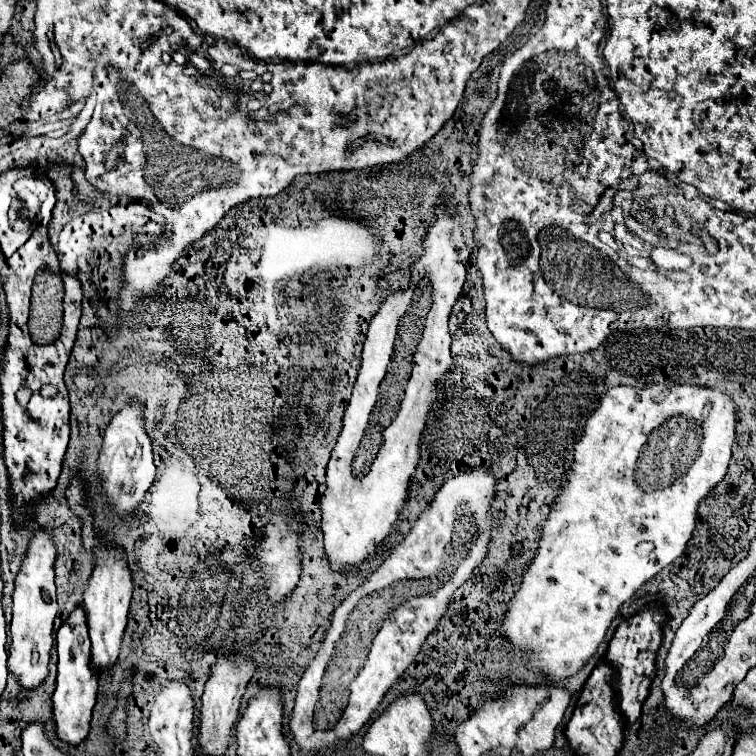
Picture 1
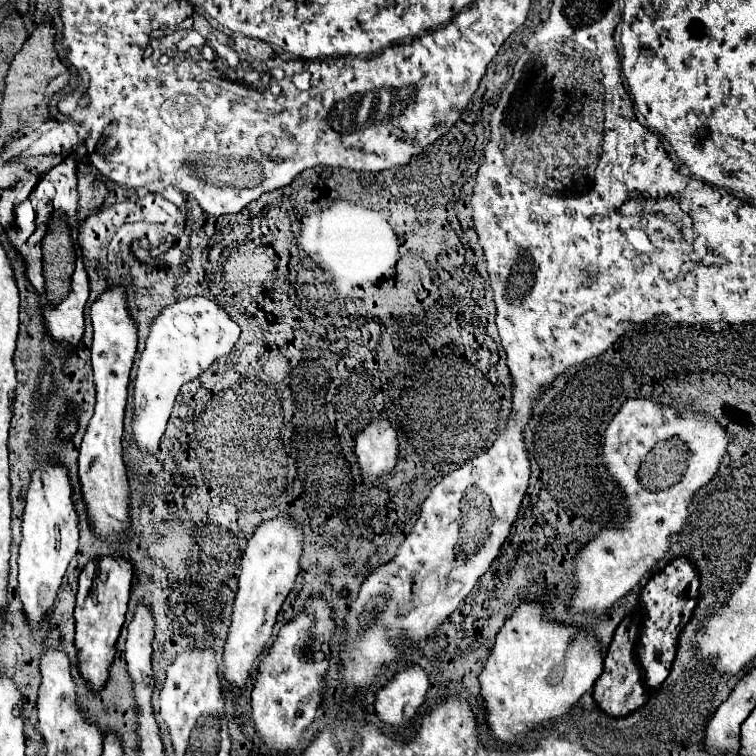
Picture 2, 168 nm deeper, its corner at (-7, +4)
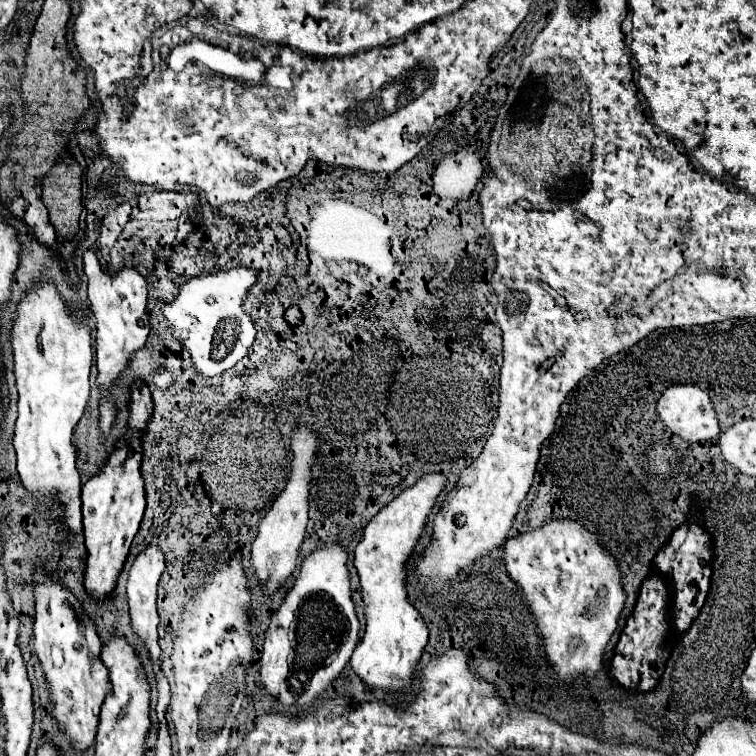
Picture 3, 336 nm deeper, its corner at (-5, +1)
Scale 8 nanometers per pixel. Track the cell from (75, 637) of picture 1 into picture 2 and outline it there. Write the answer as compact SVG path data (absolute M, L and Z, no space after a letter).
M97 558L89 562L79 576L79 592L75 604L75 648L79 658L79 674L85 678L91 692L105 688L109 668L115 658L115 642L125 620L133 568L123 558Z

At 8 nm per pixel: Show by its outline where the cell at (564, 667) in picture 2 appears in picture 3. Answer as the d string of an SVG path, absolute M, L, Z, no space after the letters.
M553 517L535 531L507 539L505 567L535 615L545 657L561 679L595 675L627 599L617 559L609 549L579 523Z

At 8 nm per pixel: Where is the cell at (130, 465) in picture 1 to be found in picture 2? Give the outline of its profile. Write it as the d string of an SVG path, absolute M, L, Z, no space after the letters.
M205 296L185 298L167 306L151 324L151 332L141 352L133 392L133 442L147 456L157 454L179 388L205 372L213 360L229 354L241 330L227 312Z

